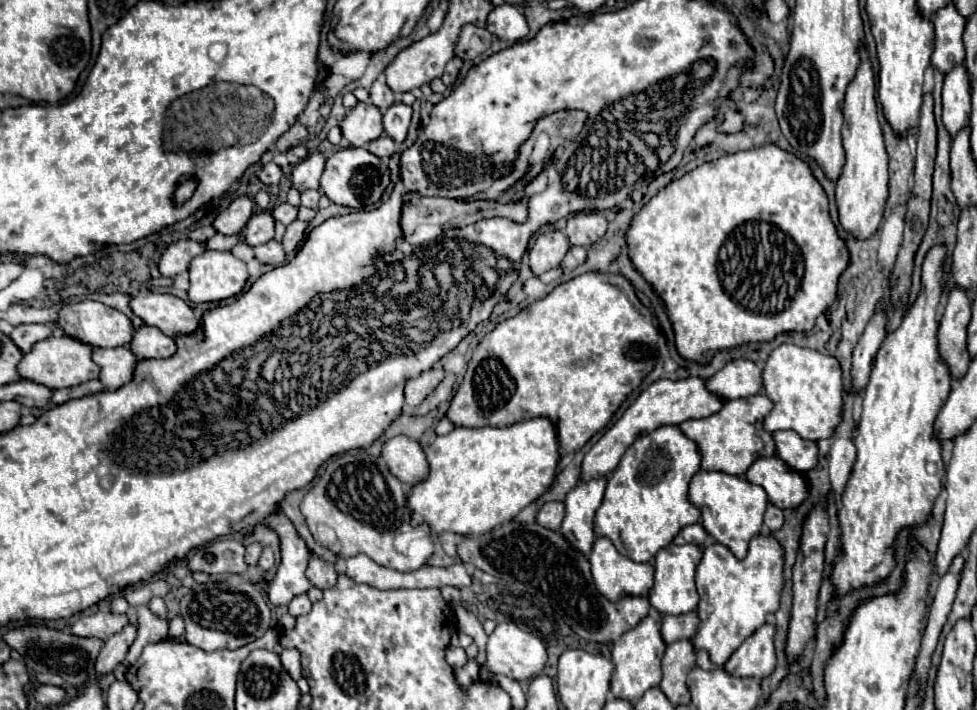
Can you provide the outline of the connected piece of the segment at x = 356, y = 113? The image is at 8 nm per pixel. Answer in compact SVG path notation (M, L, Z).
M358 103L356 107L352 107L346 113L340 127L342 127L342 135L354 147L362 147L382 135L382 131L384 131L382 113L372 103Z

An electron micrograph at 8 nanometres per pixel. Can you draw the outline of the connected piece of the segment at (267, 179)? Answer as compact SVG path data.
M266 163L264 167L262 167L262 171L260 171L260 175L258 175L258 179L264 183L264 185L274 185L274 183L278 183L280 181L280 177L282 177L282 171L280 171L280 167L276 165L276 163Z

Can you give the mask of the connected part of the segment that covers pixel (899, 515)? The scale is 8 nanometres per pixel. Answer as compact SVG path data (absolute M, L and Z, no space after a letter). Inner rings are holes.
M944 243L934 245L926 253L920 293L904 313L900 327L882 341L864 389L864 409L858 437L854 439L858 455L838 513L844 549L842 561L832 569L832 583L838 595L888 577L894 567L890 545L896 533L902 527L922 523L942 489L946 469L934 421L952 385L950 367L938 351L936 321L944 283L944 259Z

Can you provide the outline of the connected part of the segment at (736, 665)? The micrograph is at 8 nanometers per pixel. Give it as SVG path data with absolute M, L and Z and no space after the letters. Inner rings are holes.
M766 623L758 631L754 631L754 635L750 635L726 661L726 671L738 677L768 677L776 665L774 635L774 623Z

